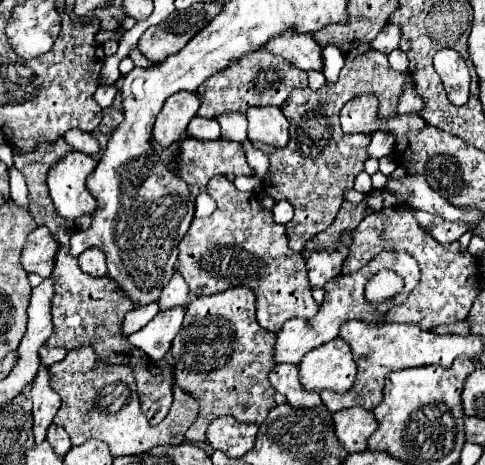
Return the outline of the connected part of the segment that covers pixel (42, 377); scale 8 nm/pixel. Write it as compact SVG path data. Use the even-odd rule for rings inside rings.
M40 366L40 372L36 376L36 382L32 382L32 416L34 416L34 442L40 444L46 438L46 430L52 424L58 408L60 408L60 396L48 386L48 372L46 366Z

